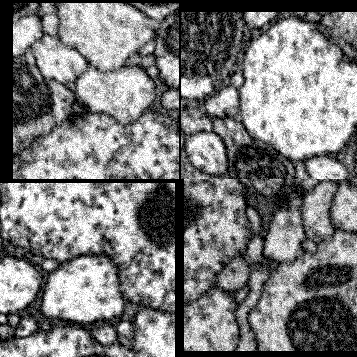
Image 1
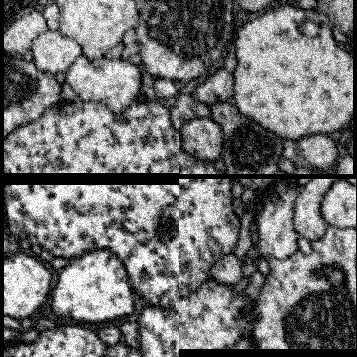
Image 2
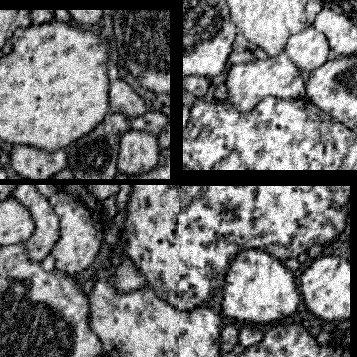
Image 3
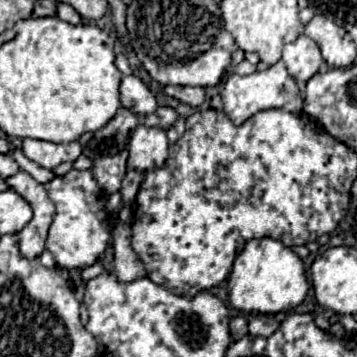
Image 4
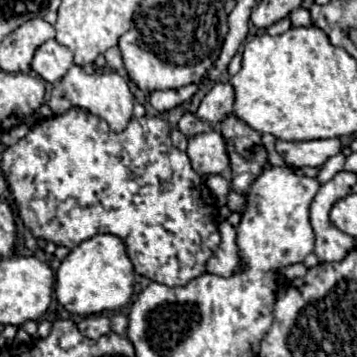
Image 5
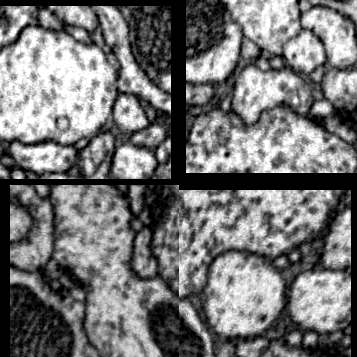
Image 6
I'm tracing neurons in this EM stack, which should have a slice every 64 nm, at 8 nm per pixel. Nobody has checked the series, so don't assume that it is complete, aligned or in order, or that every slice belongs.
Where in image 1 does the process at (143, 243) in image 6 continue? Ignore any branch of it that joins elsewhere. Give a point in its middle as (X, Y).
(236, 274)

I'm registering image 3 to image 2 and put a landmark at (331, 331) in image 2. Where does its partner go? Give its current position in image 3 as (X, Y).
(26, 341)

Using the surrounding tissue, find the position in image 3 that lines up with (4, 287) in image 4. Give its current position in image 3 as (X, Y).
(5, 290)

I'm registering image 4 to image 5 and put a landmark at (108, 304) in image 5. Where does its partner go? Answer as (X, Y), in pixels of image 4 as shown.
(252, 306)

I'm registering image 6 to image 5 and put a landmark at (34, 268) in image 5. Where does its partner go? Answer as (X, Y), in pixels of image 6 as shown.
(310, 277)

